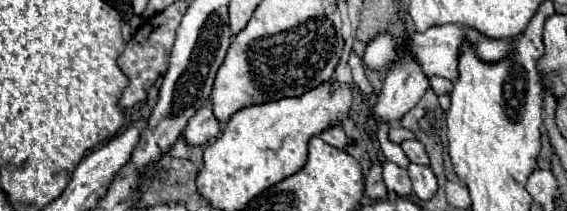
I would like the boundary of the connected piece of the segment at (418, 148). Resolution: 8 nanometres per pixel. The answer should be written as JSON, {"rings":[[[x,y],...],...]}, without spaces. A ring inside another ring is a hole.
{"rings":[[[404,140],[400,146],[402,146],[402,150],[404,150],[404,154],[408,156],[410,162],[428,166],[428,154],[426,154],[424,146],[418,140]]]}

